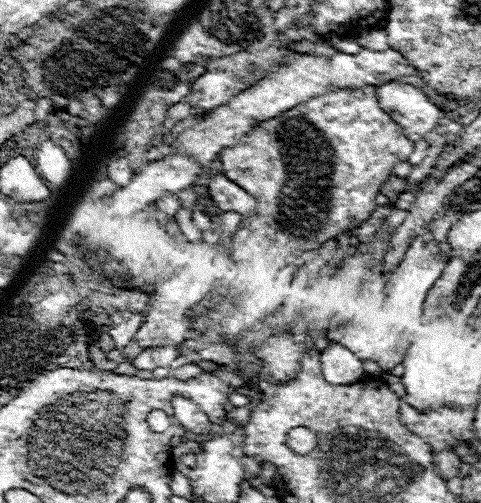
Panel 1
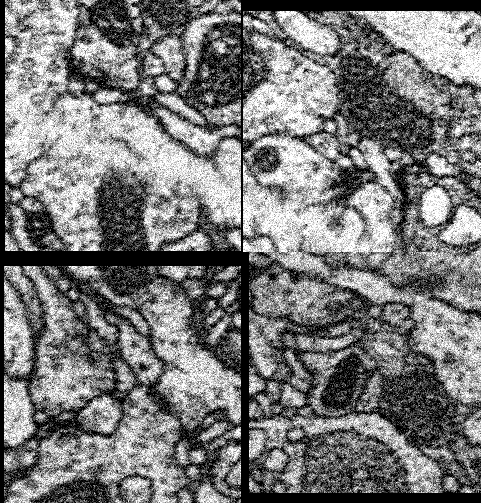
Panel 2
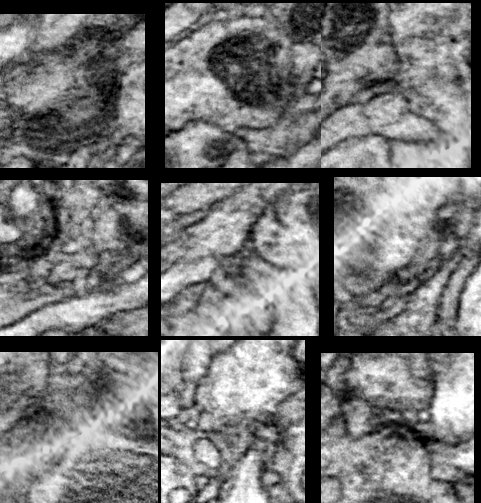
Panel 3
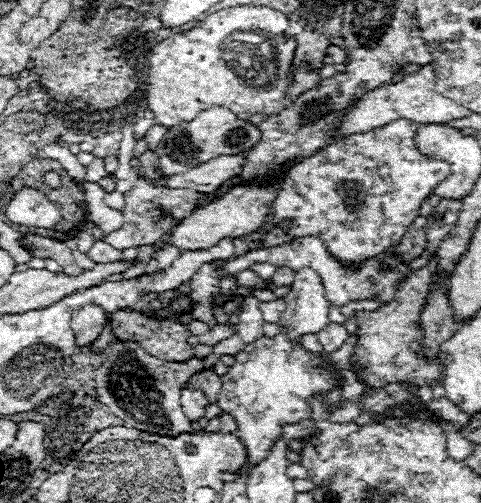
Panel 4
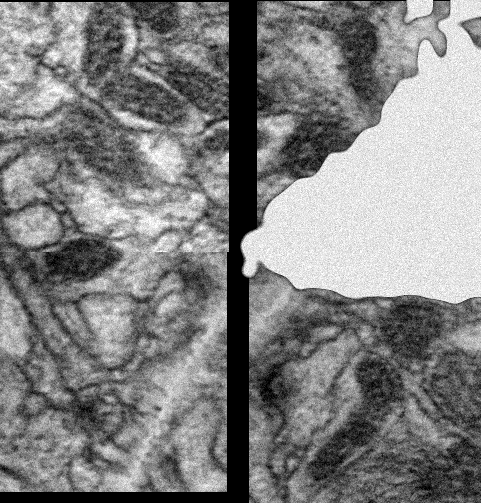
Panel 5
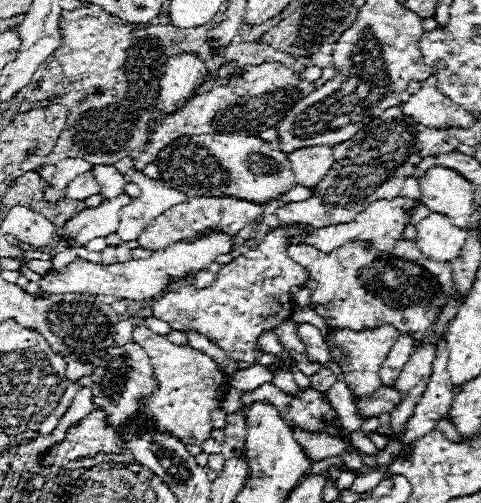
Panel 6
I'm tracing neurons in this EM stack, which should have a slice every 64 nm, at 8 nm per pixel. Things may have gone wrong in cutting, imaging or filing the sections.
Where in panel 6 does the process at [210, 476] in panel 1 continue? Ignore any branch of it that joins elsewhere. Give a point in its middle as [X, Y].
[276, 464]

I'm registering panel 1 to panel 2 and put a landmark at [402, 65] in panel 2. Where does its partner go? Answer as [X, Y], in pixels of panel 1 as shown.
[73, 8]

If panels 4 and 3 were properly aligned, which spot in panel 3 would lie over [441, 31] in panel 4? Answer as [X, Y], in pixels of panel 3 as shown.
[416, 48]

